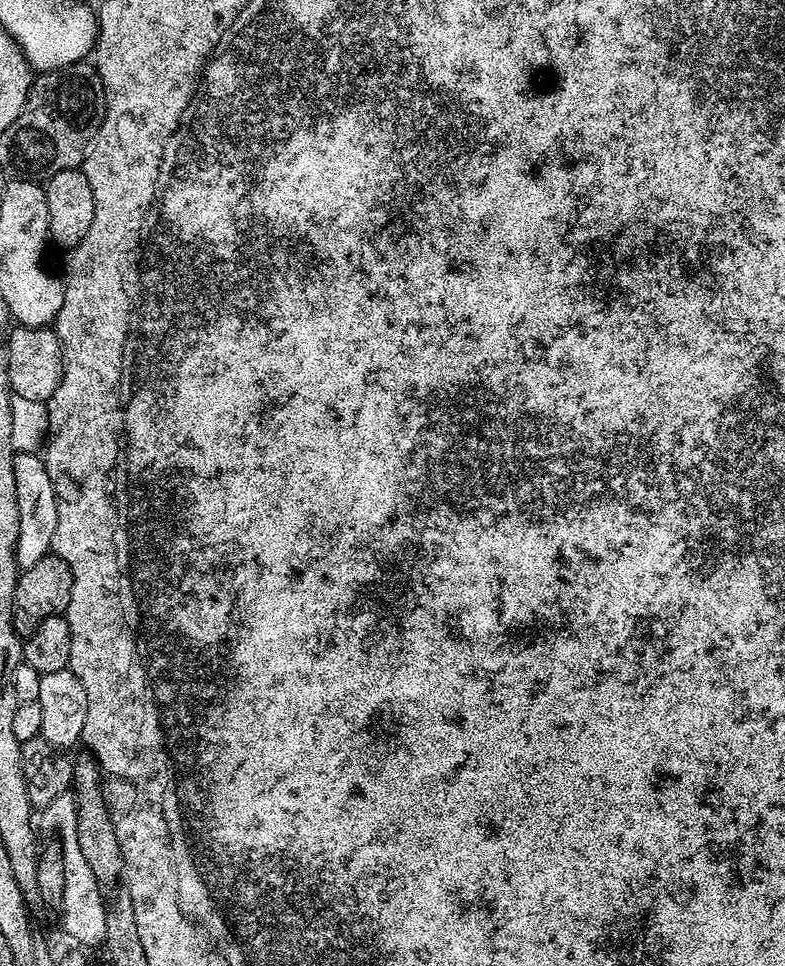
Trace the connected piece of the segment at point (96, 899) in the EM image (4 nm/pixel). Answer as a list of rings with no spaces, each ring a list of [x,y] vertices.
[[[67,791],[50,802],[50,806],[41,809],[38,816],[39,827],[43,830],[56,832],[59,843],[63,850],[63,866],[65,867],[65,893],[63,895],[63,906],[60,909],[62,924],[65,932],[77,945],[101,947],[106,934],[106,916],[104,899],[98,882],[94,877],[87,859],[82,853],[82,848],[77,840],[77,802],[75,793]]]

